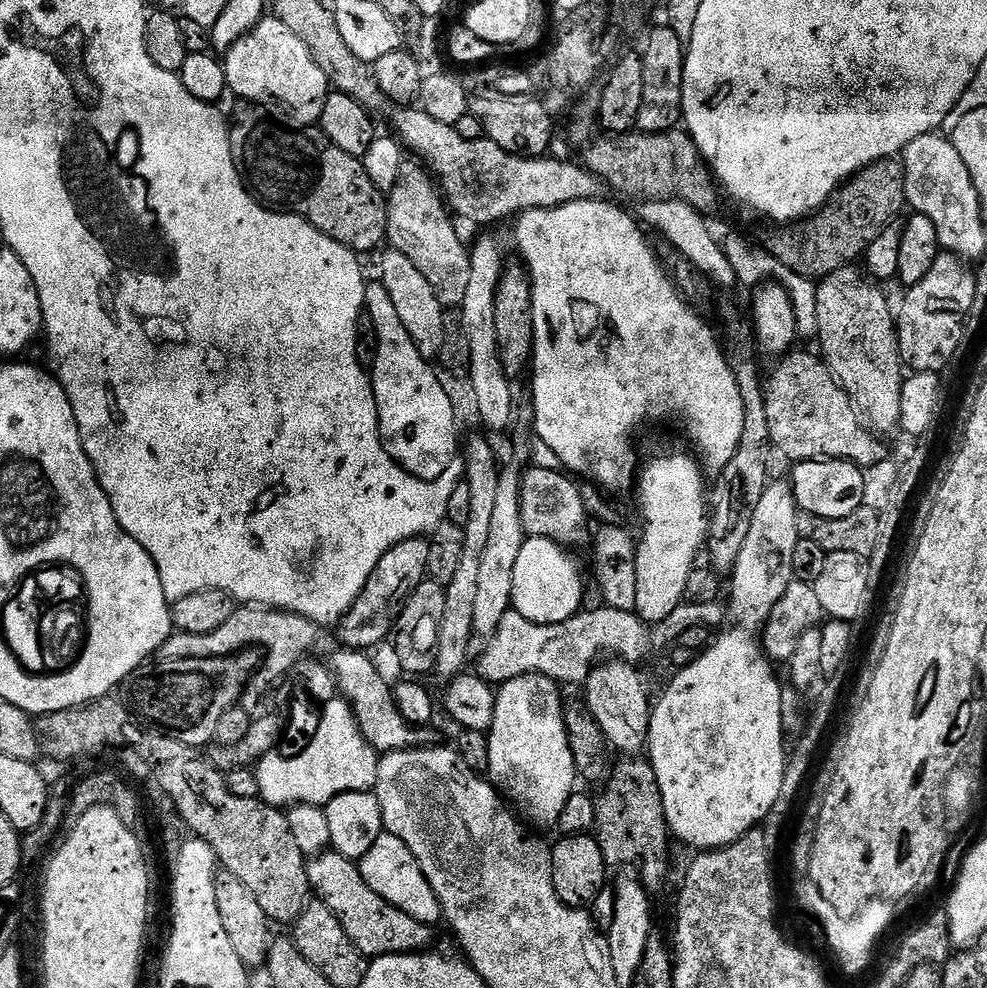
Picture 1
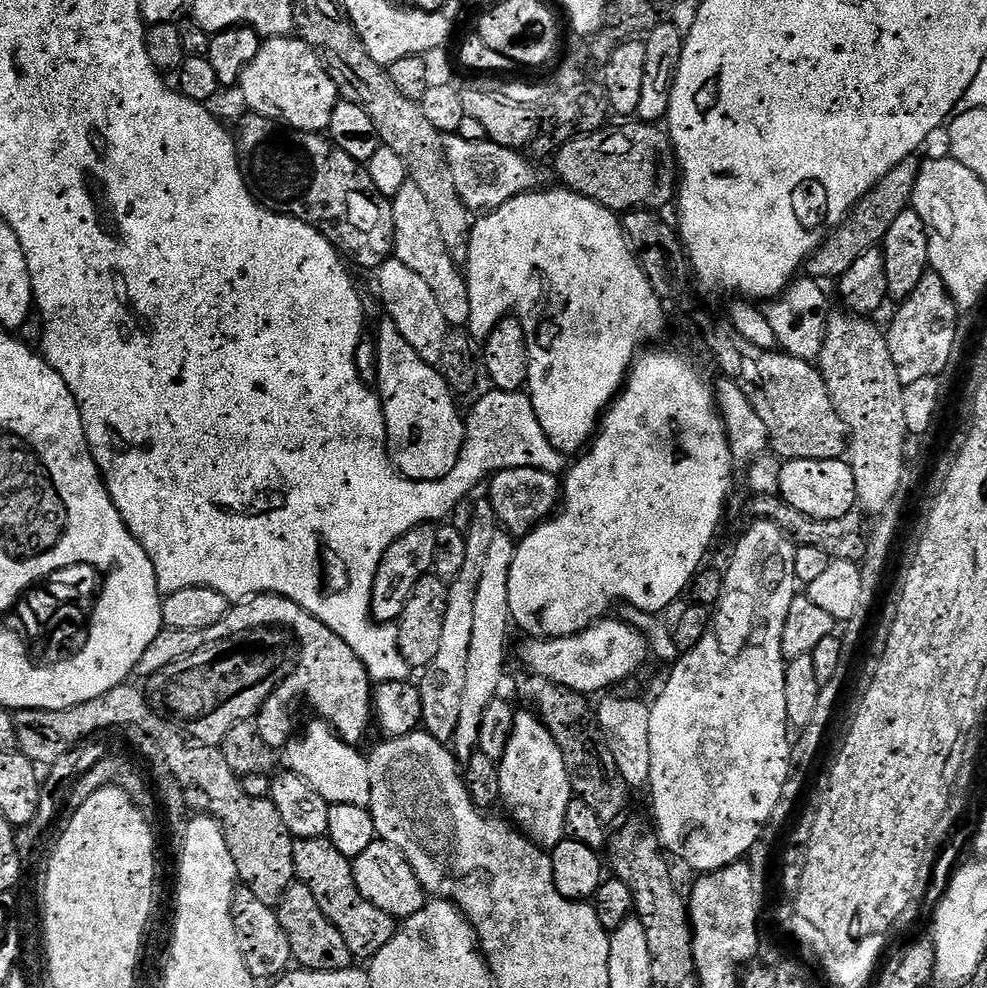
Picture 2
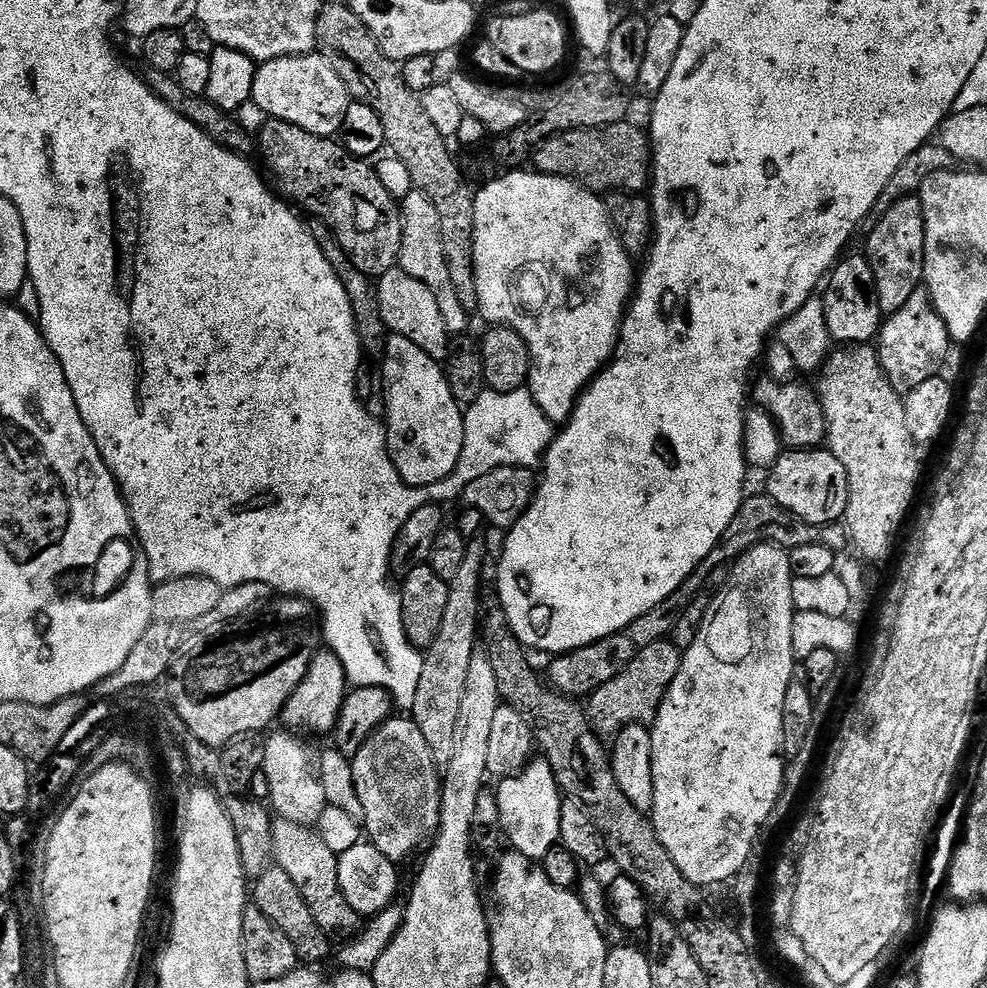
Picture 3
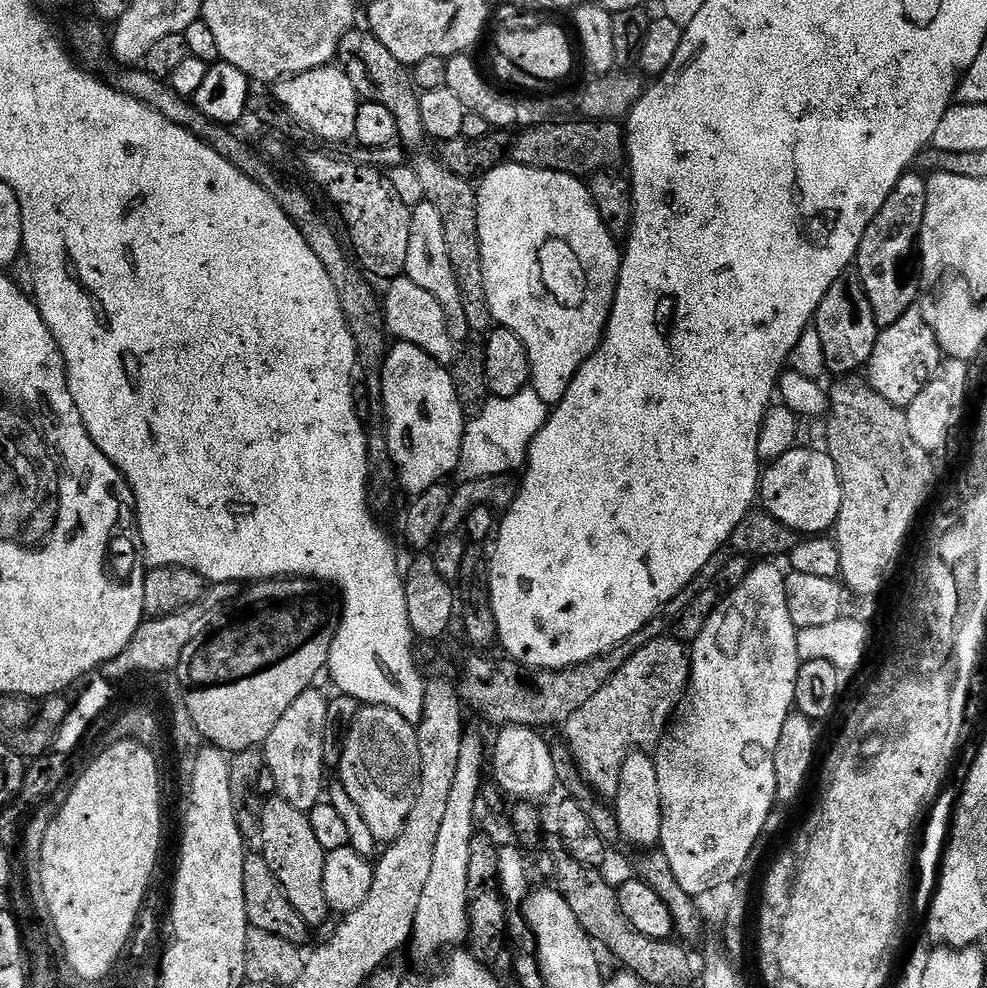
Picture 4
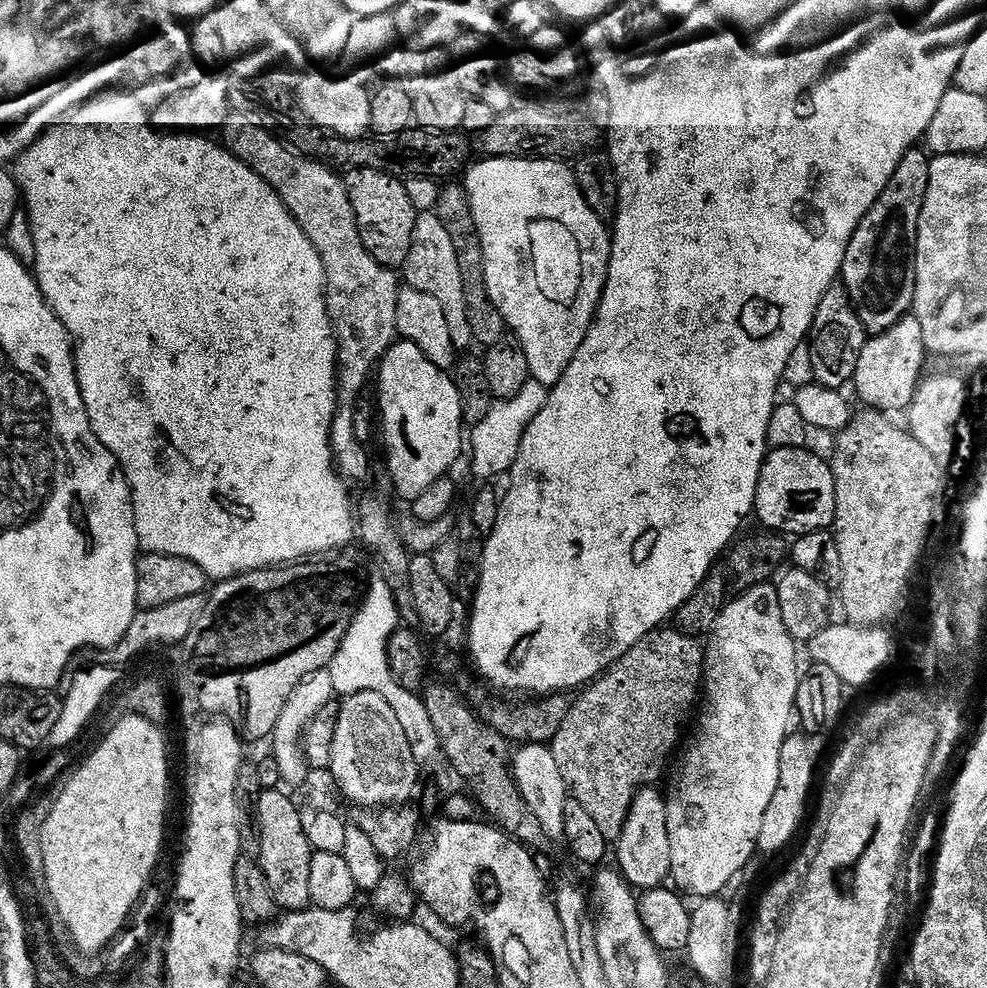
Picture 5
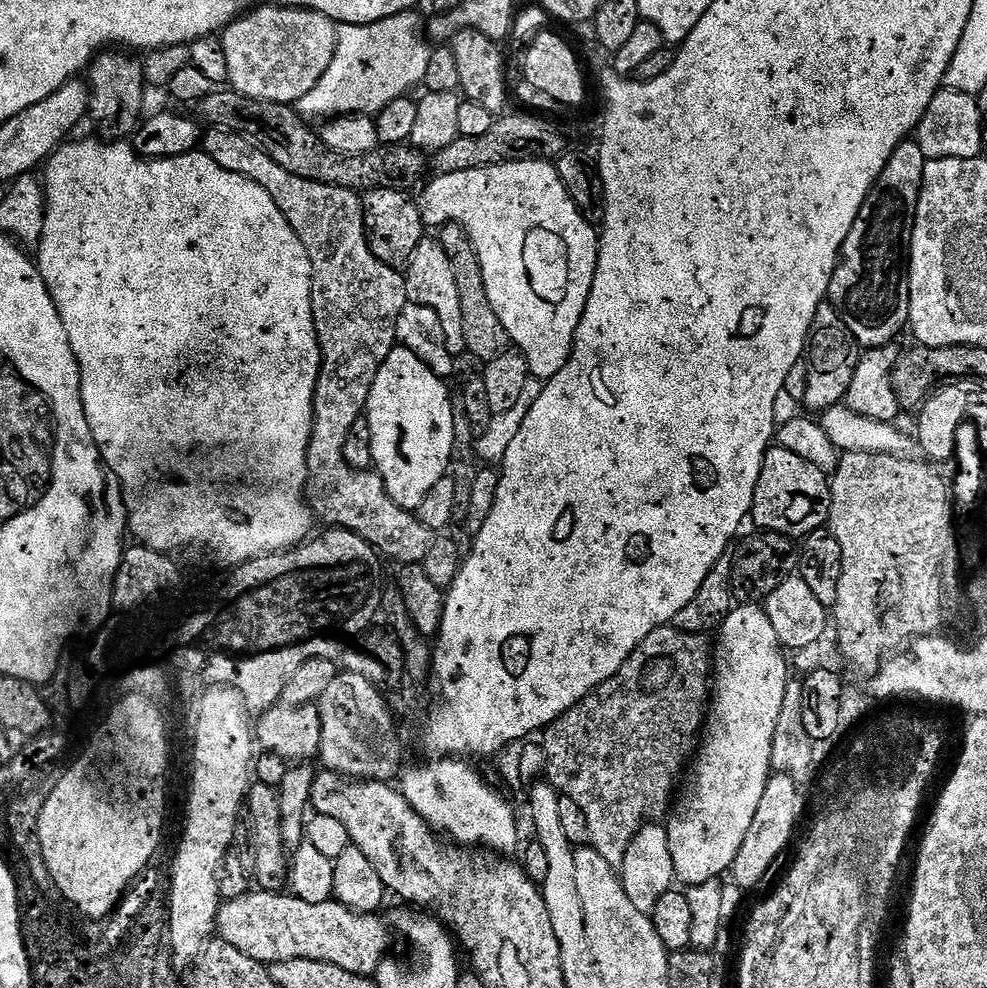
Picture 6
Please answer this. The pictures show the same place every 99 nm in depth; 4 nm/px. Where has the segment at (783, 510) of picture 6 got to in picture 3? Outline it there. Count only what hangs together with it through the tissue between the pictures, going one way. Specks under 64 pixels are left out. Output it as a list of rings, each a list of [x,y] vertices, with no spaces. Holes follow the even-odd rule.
[[[788,450],[774,462],[772,468],[767,469],[768,488],[767,495],[774,502],[778,502],[780,508],[784,508],[790,514],[794,514],[802,522],[811,524],[834,524],[843,521],[844,511],[848,505],[848,479],[846,478],[846,466],[834,458],[834,454],[827,450]]]

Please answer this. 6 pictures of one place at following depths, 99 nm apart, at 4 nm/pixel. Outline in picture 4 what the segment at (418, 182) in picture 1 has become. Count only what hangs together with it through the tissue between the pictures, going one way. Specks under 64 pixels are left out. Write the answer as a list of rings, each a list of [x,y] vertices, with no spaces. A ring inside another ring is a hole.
[[[425,202],[412,209],[410,247],[406,250],[404,275],[418,282],[422,290],[427,290],[429,294],[434,294],[434,298],[438,298],[438,306],[442,306],[442,314],[446,314],[446,326],[450,330],[450,338],[464,342],[464,339],[470,336],[466,322],[466,306],[460,293],[456,271],[450,262],[450,249],[446,246],[446,229],[442,226],[438,206]]]

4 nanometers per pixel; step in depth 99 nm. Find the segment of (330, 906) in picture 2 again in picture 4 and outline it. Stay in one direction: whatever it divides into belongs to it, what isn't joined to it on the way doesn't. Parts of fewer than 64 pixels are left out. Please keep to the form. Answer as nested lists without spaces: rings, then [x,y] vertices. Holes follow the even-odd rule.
[[[269,799],[263,805],[258,848],[266,858],[266,866],[270,866],[274,878],[278,878],[290,906],[302,914],[308,925],[316,926],[330,916],[326,890],[322,890],[326,853],[314,834],[314,826],[310,826],[309,813],[294,810],[294,806],[285,800]]]

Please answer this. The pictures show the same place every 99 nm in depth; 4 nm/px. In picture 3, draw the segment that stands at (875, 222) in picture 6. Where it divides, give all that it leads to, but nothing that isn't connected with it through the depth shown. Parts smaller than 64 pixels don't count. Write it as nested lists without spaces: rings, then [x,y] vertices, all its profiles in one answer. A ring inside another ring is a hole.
[[[919,195],[907,196],[883,209],[880,221],[868,236],[866,255],[870,270],[874,270],[876,305],[885,317],[894,315],[906,302],[910,294],[921,291],[924,284],[924,251],[926,250],[926,222]]]

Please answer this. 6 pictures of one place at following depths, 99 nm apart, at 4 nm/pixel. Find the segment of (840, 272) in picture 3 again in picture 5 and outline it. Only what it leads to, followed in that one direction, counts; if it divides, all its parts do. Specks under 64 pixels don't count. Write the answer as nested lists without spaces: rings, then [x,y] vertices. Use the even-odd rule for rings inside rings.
[[[843,283],[829,286],[818,302],[812,331],[806,341],[813,363],[813,378],[822,388],[844,390],[855,381],[858,358],[864,349],[866,333]]]

